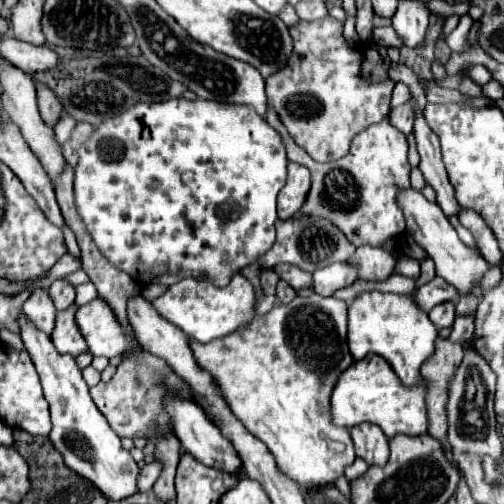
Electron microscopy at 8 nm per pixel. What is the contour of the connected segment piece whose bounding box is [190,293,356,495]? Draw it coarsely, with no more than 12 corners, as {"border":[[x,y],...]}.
{"border":[[314,293],[206,345],[232,413],[302,495],[356,457],[330,395],[348,305]]}

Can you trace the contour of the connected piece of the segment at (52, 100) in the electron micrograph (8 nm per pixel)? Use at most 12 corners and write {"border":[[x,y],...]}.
{"border":[[36,81],[40,115],[52,127],[62,113],[56,93]]}

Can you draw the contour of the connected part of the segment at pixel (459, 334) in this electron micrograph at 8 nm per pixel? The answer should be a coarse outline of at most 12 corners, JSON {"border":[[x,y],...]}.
{"border":[[474,315],[456,317],[450,339],[464,343],[474,333]]}

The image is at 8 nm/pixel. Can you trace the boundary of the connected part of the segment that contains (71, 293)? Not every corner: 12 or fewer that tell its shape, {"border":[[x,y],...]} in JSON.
{"border":[[66,279],[50,285],[56,309],[74,303],[76,291]]}

